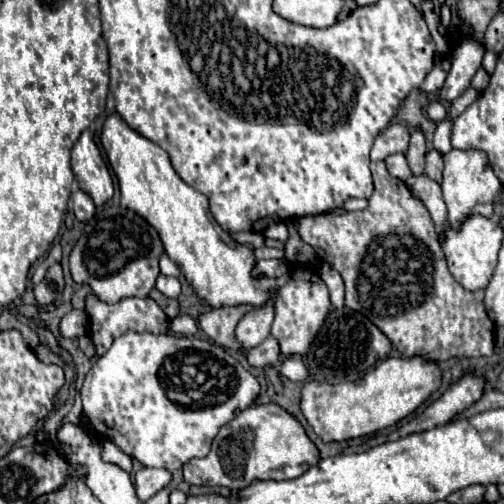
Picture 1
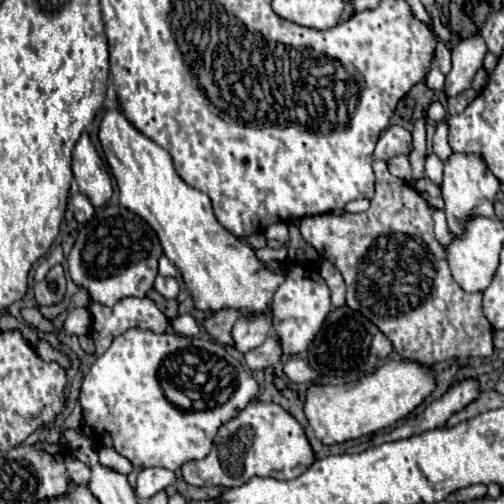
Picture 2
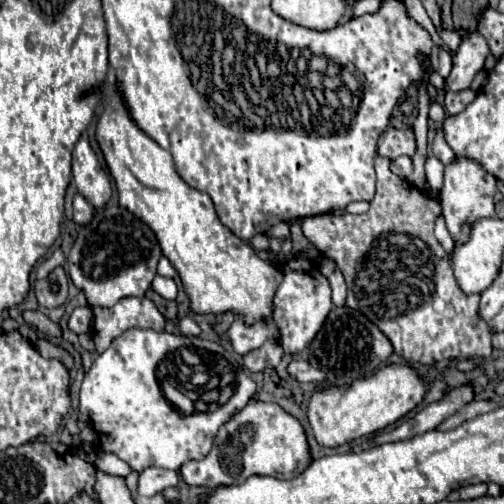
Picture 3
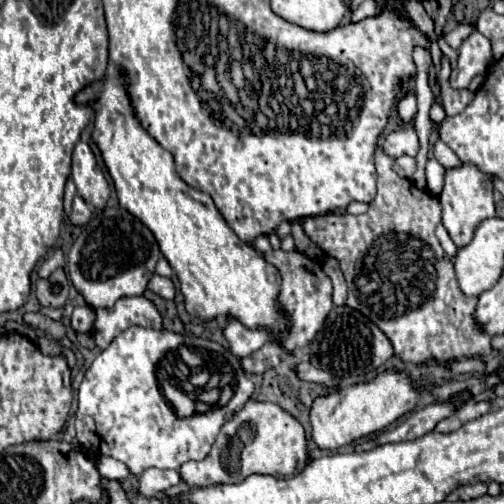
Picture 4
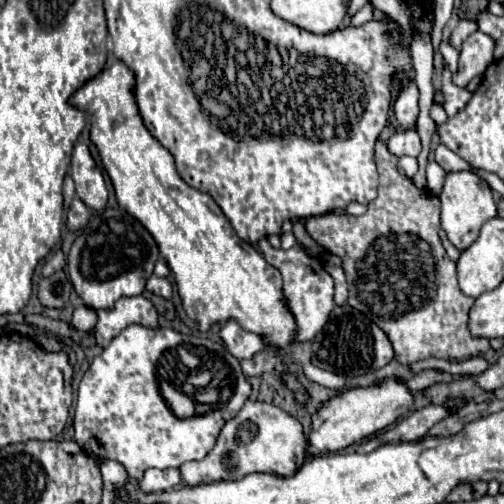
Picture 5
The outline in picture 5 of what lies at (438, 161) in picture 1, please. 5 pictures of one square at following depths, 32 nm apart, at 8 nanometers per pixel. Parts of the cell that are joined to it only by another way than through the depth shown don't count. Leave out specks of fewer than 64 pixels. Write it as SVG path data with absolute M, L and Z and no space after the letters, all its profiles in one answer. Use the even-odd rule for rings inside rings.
M430 160L428 168L426 168L426 176L428 176L428 190L434 196L438 196L440 190L442 190L442 186L444 186L444 176L446 176L444 168L440 168L440 164L436 164L434 160Z

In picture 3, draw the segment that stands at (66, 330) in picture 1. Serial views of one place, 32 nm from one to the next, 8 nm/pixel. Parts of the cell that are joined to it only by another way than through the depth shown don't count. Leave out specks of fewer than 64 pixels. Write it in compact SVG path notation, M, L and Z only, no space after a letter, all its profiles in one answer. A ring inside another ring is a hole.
M74 308L74 312L68 318L68 328L76 334L88 332L92 326L92 310L90 308Z

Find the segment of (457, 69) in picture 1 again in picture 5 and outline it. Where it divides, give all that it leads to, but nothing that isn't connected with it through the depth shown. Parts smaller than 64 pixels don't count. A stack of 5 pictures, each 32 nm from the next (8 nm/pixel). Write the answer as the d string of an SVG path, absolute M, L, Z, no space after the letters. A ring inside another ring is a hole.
M480 30L470 34L460 50L460 62L458 72L452 74L452 82L456 86L468 86L468 82L476 76L482 76L486 68L492 64L492 52L494 52L494 40Z

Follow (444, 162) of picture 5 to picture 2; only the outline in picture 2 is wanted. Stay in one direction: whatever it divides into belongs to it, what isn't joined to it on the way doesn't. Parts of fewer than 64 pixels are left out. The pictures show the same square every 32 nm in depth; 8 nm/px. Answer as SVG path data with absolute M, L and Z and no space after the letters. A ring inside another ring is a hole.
M440 122L438 128L436 128L436 134L434 134L434 152L442 160L446 160L452 154L452 148L448 144L448 124L446 122Z

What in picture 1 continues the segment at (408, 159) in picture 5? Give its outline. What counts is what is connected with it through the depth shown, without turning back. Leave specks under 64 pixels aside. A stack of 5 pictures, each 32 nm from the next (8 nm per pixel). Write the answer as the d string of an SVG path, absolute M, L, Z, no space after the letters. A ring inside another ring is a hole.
M396 154L396 156L388 156L386 160L384 160L384 164L386 164L386 168L388 168L388 172L392 174L392 176L396 176L396 178L400 178L400 180L408 180L410 178L410 168L408 168L408 162L406 162L406 158L404 158L404 154Z

